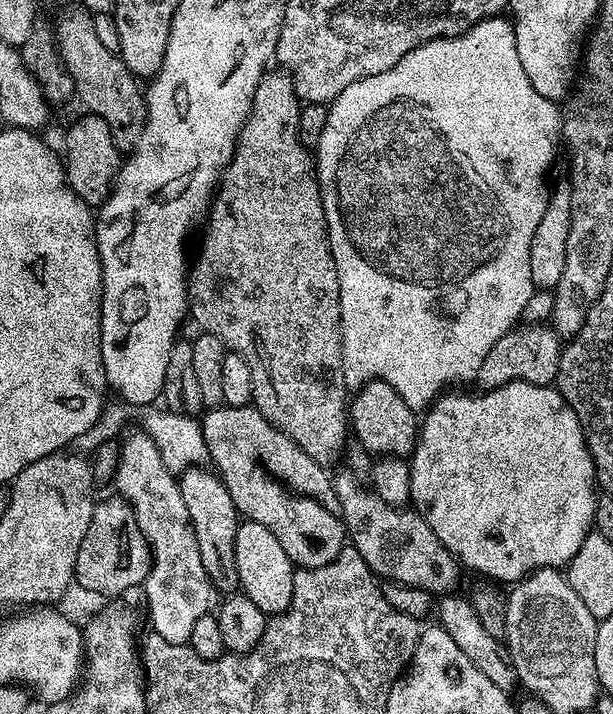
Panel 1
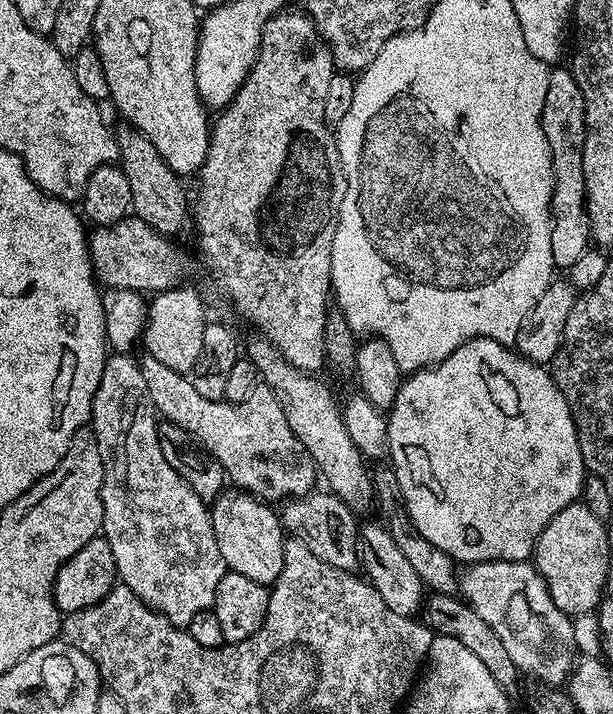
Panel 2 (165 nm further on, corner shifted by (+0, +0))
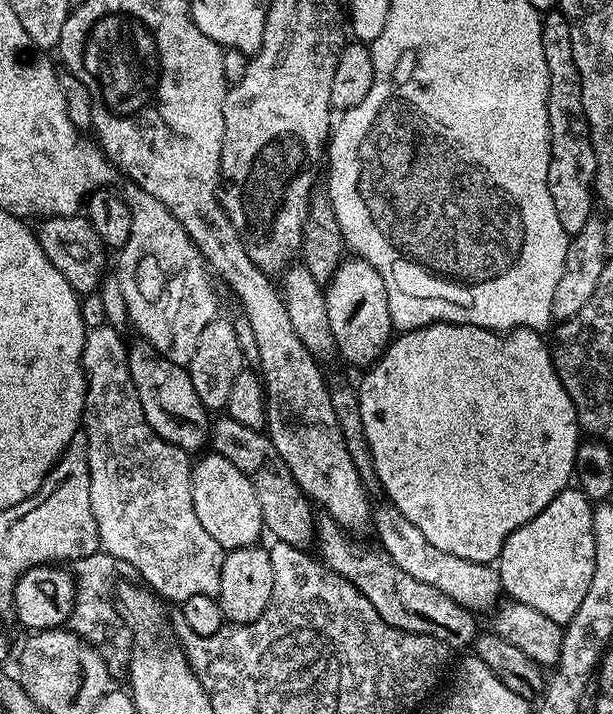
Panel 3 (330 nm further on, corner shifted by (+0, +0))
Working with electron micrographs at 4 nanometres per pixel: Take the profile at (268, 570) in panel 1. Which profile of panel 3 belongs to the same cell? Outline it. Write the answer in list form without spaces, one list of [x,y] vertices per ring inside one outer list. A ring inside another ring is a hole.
[[[213,450],[208,454],[209,456],[201,455],[199,457],[201,460],[192,464],[190,494],[194,498],[194,514],[198,514],[198,522],[202,522],[206,534],[210,534],[210,538],[214,538],[214,542],[218,542],[218,546],[222,546],[226,550],[245,548],[256,544],[259,541],[259,536],[264,536],[266,531],[258,495],[255,493],[250,478],[246,474],[242,474],[241,470],[238,470],[238,467],[230,462],[230,458],[224,458],[222,454]]]

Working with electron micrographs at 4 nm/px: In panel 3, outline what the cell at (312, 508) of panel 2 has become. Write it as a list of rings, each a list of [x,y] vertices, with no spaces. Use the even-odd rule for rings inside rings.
[[[222,416],[211,427],[210,444],[213,451],[222,454],[224,458],[230,458],[230,462],[250,478],[262,509],[265,531],[281,544],[303,549],[309,547],[315,539],[316,517],[312,514],[313,505],[294,482],[293,472],[283,462],[267,433]]]

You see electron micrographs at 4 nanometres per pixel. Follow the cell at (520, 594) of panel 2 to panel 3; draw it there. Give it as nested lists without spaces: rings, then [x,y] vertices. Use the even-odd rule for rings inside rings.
[[[390,502],[377,503],[372,510],[371,527],[376,528],[379,547],[385,556],[392,559],[398,570],[406,570],[410,578],[418,578],[418,582],[426,582],[426,586],[434,586],[434,590],[442,590],[446,598],[454,598],[462,607],[473,614],[487,613],[498,604],[496,595],[501,595],[500,573],[492,564],[470,562],[466,558],[454,558],[454,554],[446,554],[446,550],[438,550],[422,535],[422,530],[402,514]]]

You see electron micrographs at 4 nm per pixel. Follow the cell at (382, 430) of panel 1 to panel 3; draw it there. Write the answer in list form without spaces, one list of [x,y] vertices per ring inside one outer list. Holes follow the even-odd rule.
[[[344,258],[324,288],[326,310],[330,314],[330,334],[334,334],[336,352],[348,364],[367,370],[379,360],[394,339],[390,302],[382,274],[359,258]]]

